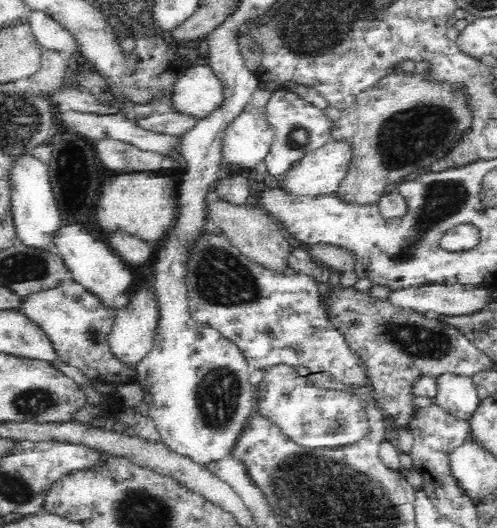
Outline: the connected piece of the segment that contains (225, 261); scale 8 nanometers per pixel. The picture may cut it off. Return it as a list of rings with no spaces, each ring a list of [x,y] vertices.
[[[206,220],[199,228],[187,247],[185,267],[185,286],[187,287],[189,314],[203,325],[220,330],[226,338],[234,342],[248,360],[251,371],[266,370],[268,367],[286,364],[292,367],[302,365],[313,373],[342,373],[342,383],[364,389],[368,387],[370,373],[366,359],[351,346],[342,330],[334,327],[320,305],[320,289],[307,275],[297,272],[286,265],[269,268],[242,254],[224,234],[214,235],[207,229]]]

